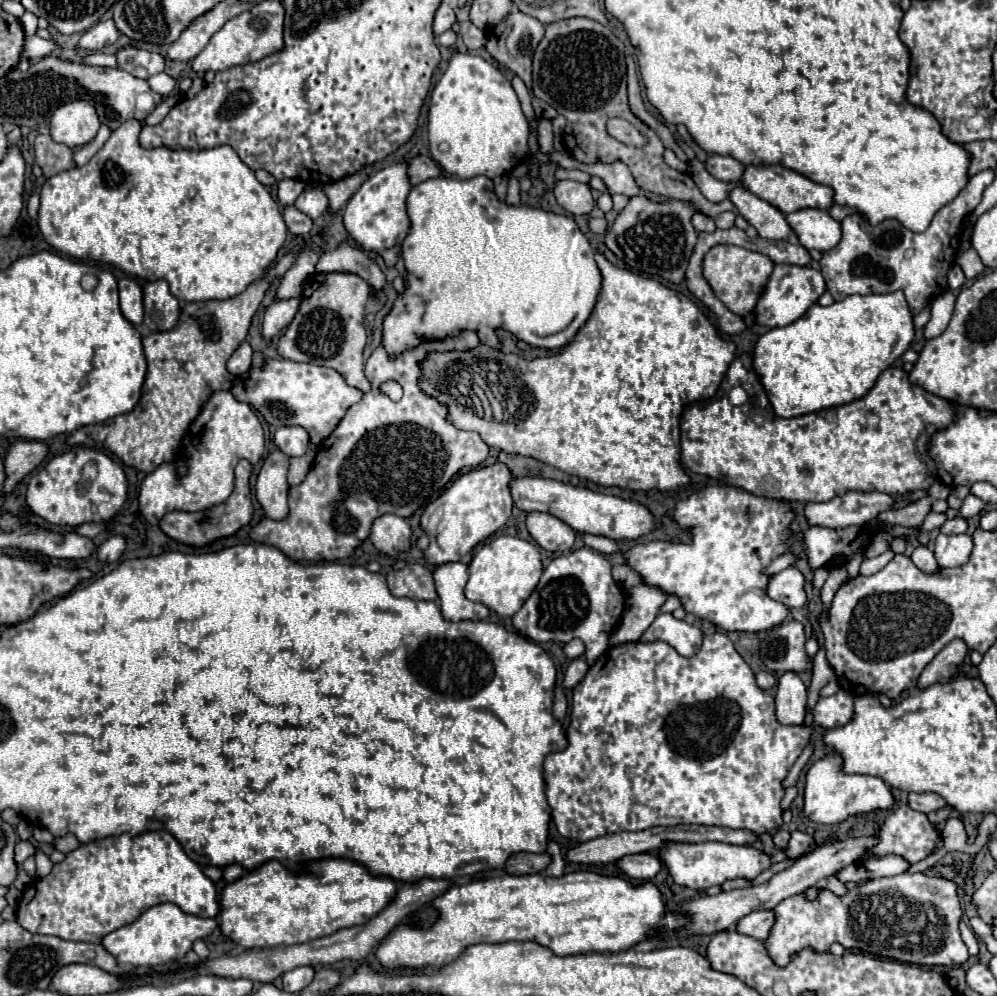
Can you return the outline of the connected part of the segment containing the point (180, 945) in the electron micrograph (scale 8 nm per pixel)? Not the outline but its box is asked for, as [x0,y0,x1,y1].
[102,904,218,968]

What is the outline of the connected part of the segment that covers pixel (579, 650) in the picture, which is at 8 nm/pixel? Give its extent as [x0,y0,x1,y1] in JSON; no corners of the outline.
[564,638,586,660]

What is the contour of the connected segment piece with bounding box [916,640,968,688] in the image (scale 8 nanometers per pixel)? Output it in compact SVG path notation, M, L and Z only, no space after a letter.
M952 640L944 650L940 650L932 662L920 674L916 688L928 688L938 682L948 682L960 668L964 656L968 654L968 646L962 640Z

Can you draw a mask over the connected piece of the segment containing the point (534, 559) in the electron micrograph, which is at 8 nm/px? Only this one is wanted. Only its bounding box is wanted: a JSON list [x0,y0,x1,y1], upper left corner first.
[464,536,542,618]

